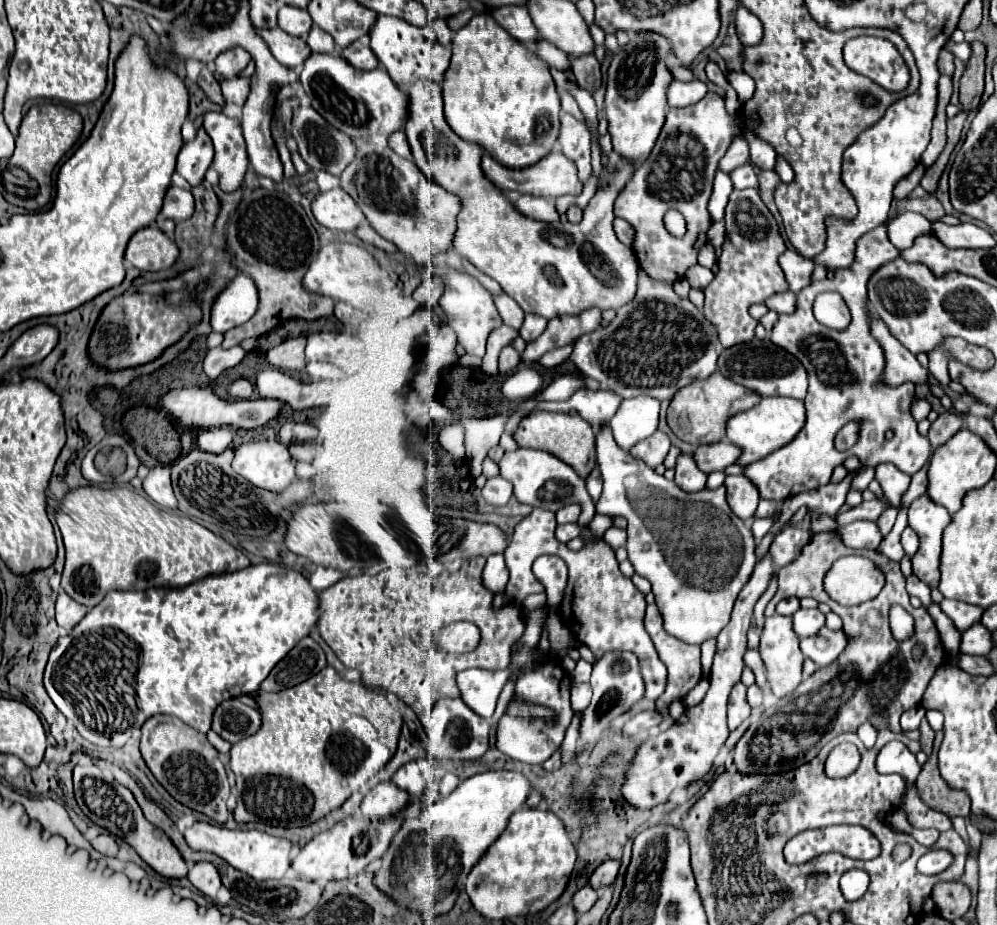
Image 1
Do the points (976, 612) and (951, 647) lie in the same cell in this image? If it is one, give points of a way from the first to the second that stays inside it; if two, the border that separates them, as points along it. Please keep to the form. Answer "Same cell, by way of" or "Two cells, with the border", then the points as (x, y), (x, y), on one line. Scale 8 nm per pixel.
Two cells, with the border (939, 604), (942, 611), (946, 613), (946, 615), (948, 615), (950, 619), (952, 619), (956, 628), (962, 632)

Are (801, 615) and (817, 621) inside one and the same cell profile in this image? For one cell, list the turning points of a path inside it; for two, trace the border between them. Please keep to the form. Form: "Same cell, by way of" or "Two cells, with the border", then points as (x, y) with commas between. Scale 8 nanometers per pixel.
Same cell, by way of (808, 622)

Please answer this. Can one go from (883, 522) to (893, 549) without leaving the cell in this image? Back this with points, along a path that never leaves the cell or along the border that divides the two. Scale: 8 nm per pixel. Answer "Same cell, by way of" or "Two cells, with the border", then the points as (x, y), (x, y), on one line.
Two cells, with the border (884, 535), (890, 533), (892, 527), (895, 525), (898, 514), (897, 507)

